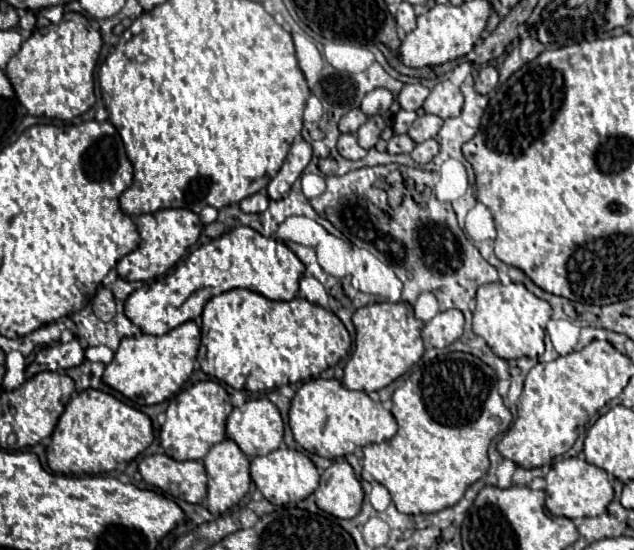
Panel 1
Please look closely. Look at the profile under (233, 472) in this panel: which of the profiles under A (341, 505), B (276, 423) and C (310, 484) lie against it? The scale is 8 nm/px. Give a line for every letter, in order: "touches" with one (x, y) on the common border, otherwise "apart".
A: apart
B: touches (239, 448)
C: touches (249, 471)

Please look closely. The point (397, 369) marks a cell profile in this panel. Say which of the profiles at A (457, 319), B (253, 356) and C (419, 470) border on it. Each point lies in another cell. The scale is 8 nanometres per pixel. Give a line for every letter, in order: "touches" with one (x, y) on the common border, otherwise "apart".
A: touches (421, 337)
B: touches (348, 355)
C: touches (412, 366)

